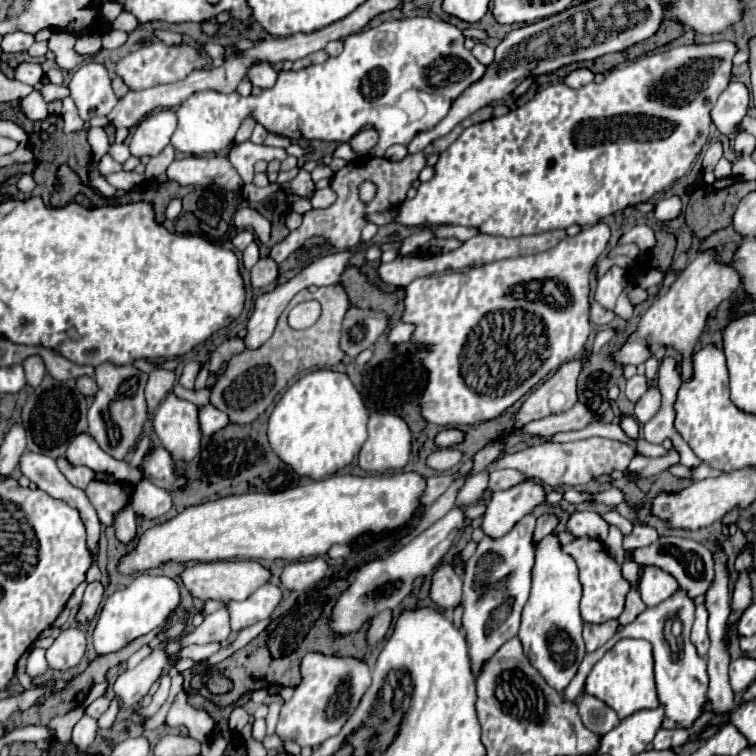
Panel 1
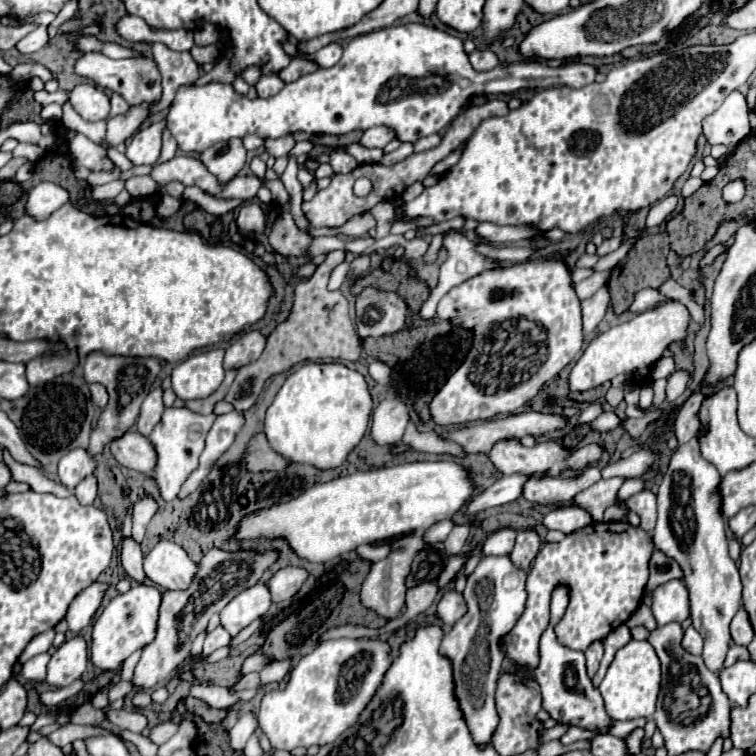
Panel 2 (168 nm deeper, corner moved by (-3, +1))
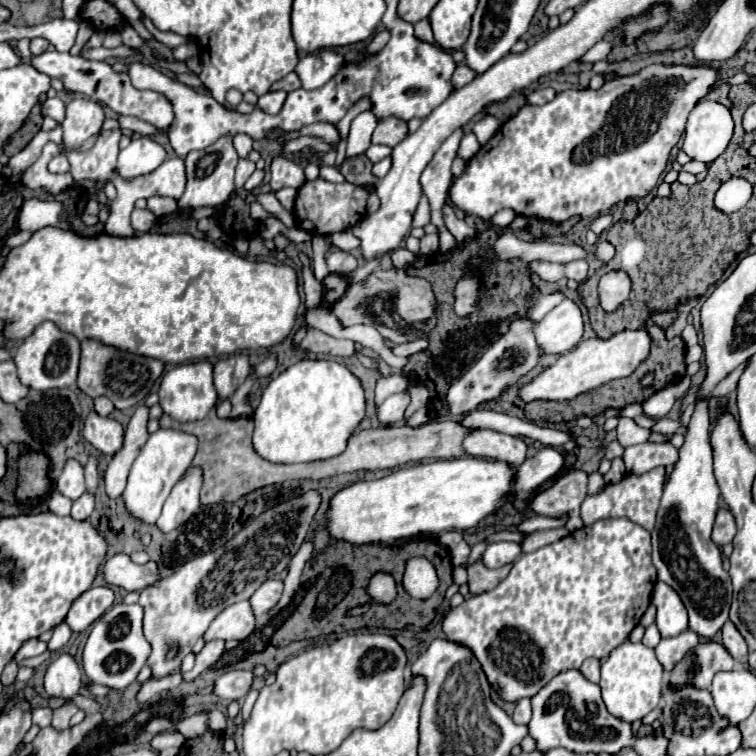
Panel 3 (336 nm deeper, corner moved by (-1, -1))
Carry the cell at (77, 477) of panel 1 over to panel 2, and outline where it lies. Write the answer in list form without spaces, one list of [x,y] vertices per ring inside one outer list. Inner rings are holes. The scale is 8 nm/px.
[[[90,475],[90,477],[82,479],[82,483],[78,483],[78,487],[74,489],[74,495],[78,497],[78,501],[82,505],[90,505],[96,497],[96,477]]]

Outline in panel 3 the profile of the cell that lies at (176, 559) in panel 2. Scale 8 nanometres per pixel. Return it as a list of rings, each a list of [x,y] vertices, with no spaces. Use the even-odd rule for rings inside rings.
[[[116,553],[104,561],[100,567],[102,579],[110,587],[122,587],[126,591],[142,591],[148,585],[158,581],[156,563],[150,561],[146,565],[136,565],[124,553]]]

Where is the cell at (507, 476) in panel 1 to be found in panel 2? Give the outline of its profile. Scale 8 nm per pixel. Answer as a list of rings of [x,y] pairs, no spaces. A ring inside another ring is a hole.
[[[588,467],[578,477],[562,479],[562,477],[530,477],[524,483],[524,497],[538,505],[548,503],[570,503],[576,493],[590,487],[592,483],[600,481],[600,469]]]

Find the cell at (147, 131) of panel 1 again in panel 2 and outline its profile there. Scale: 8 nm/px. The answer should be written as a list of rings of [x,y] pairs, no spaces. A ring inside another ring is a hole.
[[[166,119],[150,123],[134,133],[132,143],[126,147],[126,157],[134,165],[152,165],[160,155],[162,145],[162,131],[166,129]]]

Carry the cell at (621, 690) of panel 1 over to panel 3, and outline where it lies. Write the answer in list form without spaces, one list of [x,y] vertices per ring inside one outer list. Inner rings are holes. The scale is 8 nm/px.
[[[632,641],[622,643],[602,663],[602,677],[598,685],[602,687],[602,697],[608,711],[628,723],[646,717],[660,703],[662,675],[664,669],[656,659],[654,649],[646,647],[644,643],[632,643]]]

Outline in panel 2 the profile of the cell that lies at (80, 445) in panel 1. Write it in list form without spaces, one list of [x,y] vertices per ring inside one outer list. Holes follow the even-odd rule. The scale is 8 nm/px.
[[[78,447],[74,451],[68,451],[60,463],[58,463],[58,475],[60,475],[60,481],[68,487],[68,489],[74,489],[84,477],[92,475],[96,471],[96,461],[94,457]]]

